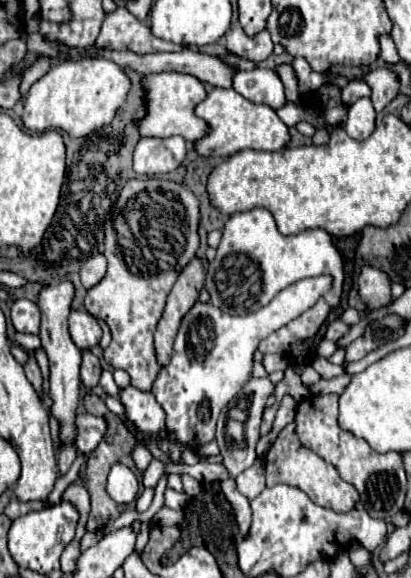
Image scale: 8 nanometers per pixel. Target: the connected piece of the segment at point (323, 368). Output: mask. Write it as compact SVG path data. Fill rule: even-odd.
M315 357L313 363L311 363L311 367L313 367L323 379L333 379L333 377L345 373L341 365L333 365L333 363L329 363L325 357Z

